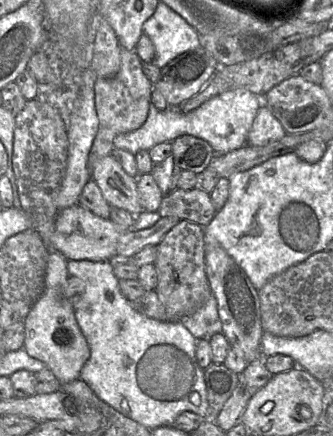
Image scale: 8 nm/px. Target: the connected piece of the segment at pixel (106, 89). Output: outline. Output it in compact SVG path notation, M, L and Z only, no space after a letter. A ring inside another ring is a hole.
M120 46L121 67L113 78L96 77L94 84L95 108L99 120L98 132L88 156L90 177L94 163L111 155L114 138L119 134L132 132L140 128L147 119L151 105L153 84L142 70L142 61L135 51Z

